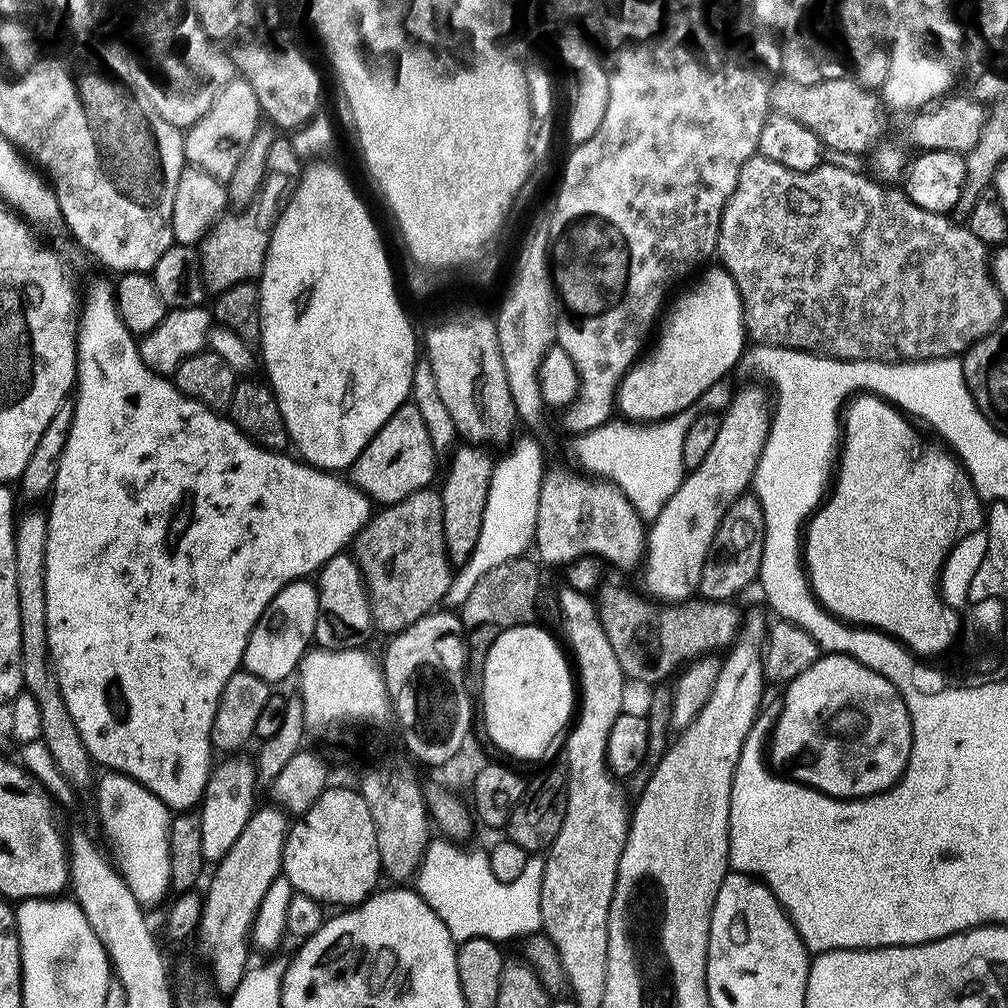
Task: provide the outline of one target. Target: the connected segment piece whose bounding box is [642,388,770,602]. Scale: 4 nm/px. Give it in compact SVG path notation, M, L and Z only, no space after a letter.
M744 388L733 395L720 416L718 438L714 438L714 446L702 458L697 468L691 469L684 476L678 490L656 513L646 532L646 551L643 554L644 588L647 595L656 602L683 602L700 587L702 566L708 561L708 551L712 548L712 539L716 537L718 526L726 514L726 510L736 499L749 491L752 476L760 461L764 442L768 437L770 423L770 400L764 397L760 388Z

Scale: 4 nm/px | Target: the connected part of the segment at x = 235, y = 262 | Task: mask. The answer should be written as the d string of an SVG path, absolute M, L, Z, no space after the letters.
M225 214L208 229L198 244L201 282L209 293L219 294L238 283L255 281L266 262L269 233L256 216Z

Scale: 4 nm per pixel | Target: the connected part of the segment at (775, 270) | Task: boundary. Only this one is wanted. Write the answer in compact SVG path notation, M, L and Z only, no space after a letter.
M759 154L751 156L742 166L738 186L726 202L720 219L715 255L720 256L719 267L734 278L744 307L744 330L753 345L769 344L775 348L794 348L798 352L813 352L816 356L829 356L831 360L883 360L907 362L909 360L937 360L943 356L959 357L969 346L990 334L1005 319L1006 297L1000 293L992 277L990 248L974 236L970 228L943 212L922 210L914 206L899 187L879 182L860 170L846 170L837 164L819 164L809 172L790 170L778 162Z

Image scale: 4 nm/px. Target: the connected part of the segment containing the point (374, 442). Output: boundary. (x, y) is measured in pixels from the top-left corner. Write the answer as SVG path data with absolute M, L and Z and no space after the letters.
M406 402L394 410L394 414L390 414L378 434L374 434L362 454L358 454L350 469L350 483L377 505L397 504L433 483L431 480L436 476L436 460L438 453L430 442L430 433L426 430L426 422L418 406Z

